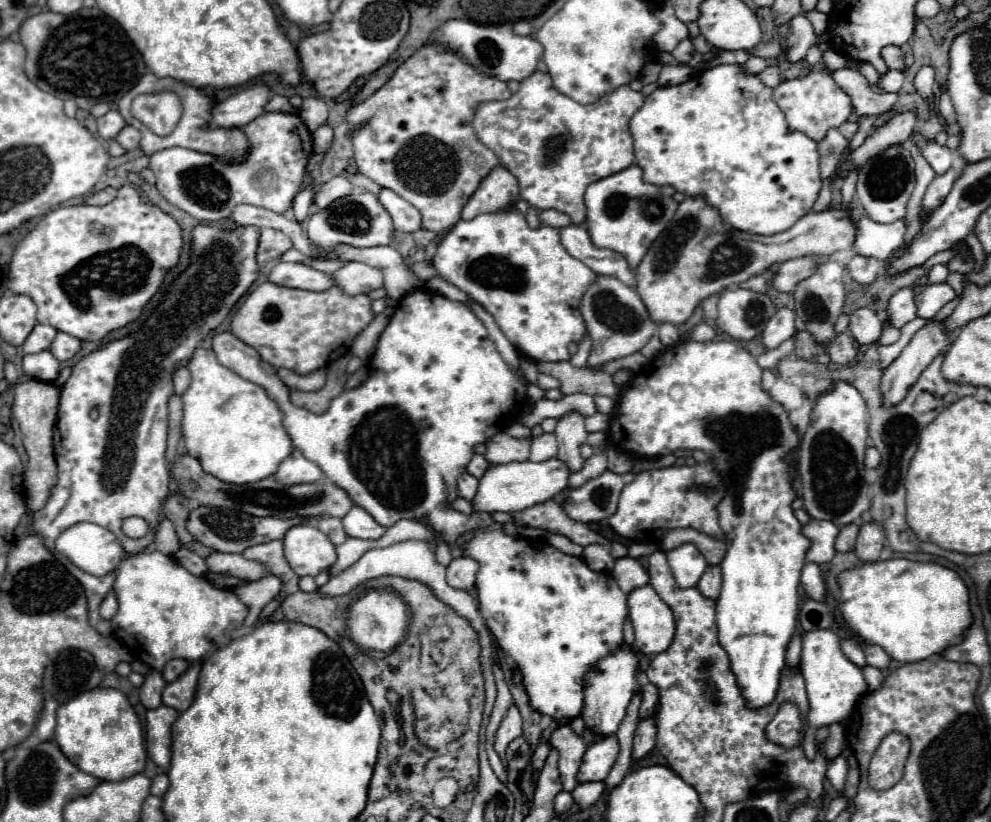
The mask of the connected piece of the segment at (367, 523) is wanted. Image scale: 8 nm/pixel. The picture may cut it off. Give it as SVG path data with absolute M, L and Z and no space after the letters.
M353 506L347 516L343 518L345 532L353 538L365 538L365 540L375 540L383 534L383 526L373 520L369 512L365 512L361 506Z

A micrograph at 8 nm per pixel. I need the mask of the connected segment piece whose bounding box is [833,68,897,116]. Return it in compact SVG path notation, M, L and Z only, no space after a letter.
M853 68L835 70L833 80L843 92L851 96L857 116L863 116L863 114L877 116L881 112L887 112L897 102L897 94L875 92L859 70L853 70Z

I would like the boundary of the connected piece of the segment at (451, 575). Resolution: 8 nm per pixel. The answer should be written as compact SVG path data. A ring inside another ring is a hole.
M461 556L451 560L447 566L447 584L463 590L471 590L475 586L475 574L479 570L479 564L473 558Z

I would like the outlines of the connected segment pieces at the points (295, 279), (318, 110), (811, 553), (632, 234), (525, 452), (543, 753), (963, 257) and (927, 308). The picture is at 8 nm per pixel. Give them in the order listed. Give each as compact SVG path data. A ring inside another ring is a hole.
M279 262L271 274L269 280L287 286L287 288L301 288L301 290L313 290L313 292L323 292L329 290L335 282L329 274L319 272L307 264L293 264L293 262Z
M309 96L309 98L303 100L303 110L299 112L299 116L303 118L303 122L307 122L307 128L313 132L313 130L317 130L319 126L323 126L327 122L329 108L317 96Z
M811 520L803 526L801 532L811 540L811 548L807 550L807 562L831 562L831 558L835 556L835 538L839 534L839 526L835 526L833 522Z
M629 166L627 170L593 182L585 192L585 228L593 244L623 254L633 270L677 210L677 202L663 196L657 186L645 184L641 174L639 166Z
M497 432L493 438L485 442L485 460L489 464L507 464L507 462L521 462L529 458L531 438L513 438L505 432Z
M545 732L541 744L537 746L537 750L535 750L535 754L533 754L533 768L535 768L535 770L541 770L543 764L545 764L545 760L547 760L547 756L549 756L549 750L551 750L551 748L549 748L547 738L549 738L549 732Z
M963 240L957 242L955 248L959 248L959 254L955 254L955 256L947 262L947 268L949 268L951 272L961 272L961 274L971 272L973 266L975 266L975 258L973 258L971 250L967 248L967 244L965 244Z
M927 284L919 294L915 294L917 316L931 320L949 300L955 298L955 290L949 284Z

